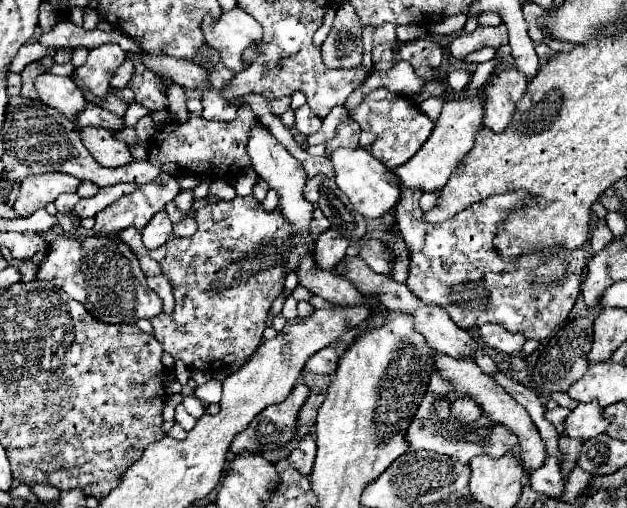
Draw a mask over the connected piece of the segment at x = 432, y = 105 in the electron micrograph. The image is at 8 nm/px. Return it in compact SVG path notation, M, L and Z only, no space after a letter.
M431 96L431 98L427 98L427 100L419 106L419 110L421 110L423 114L427 114L431 120L437 120L437 118L439 118L439 112L441 112L441 106L443 106L443 100L437 98L437 96Z

